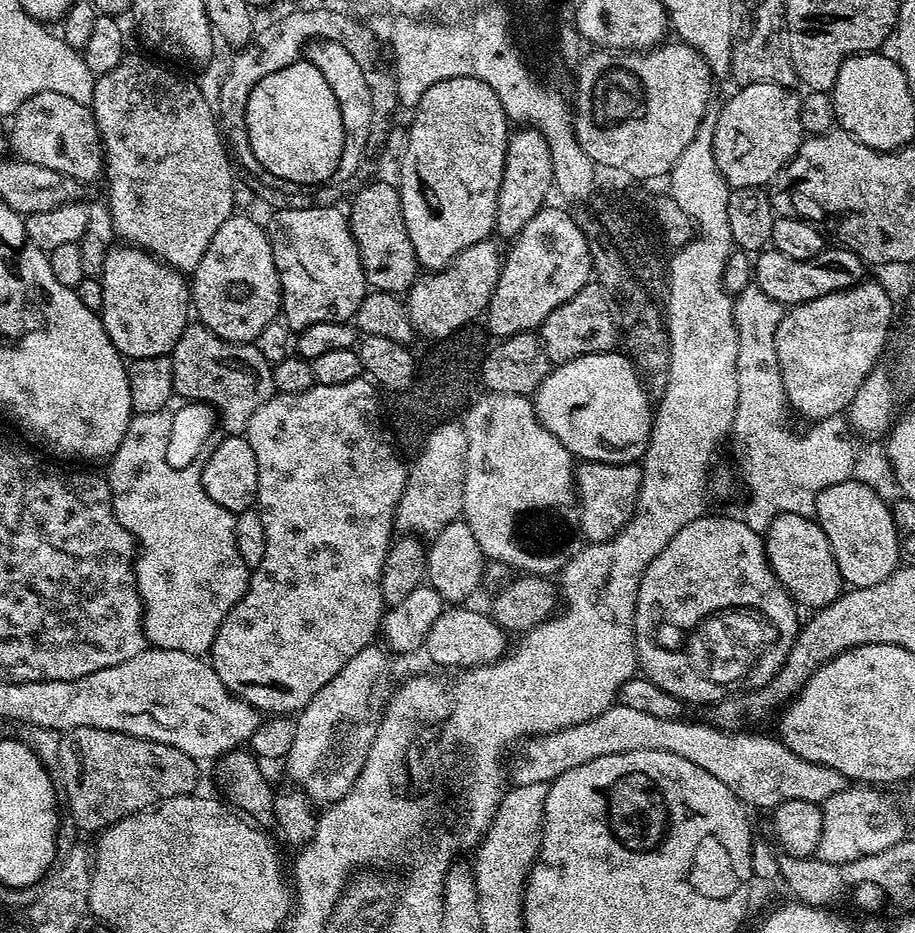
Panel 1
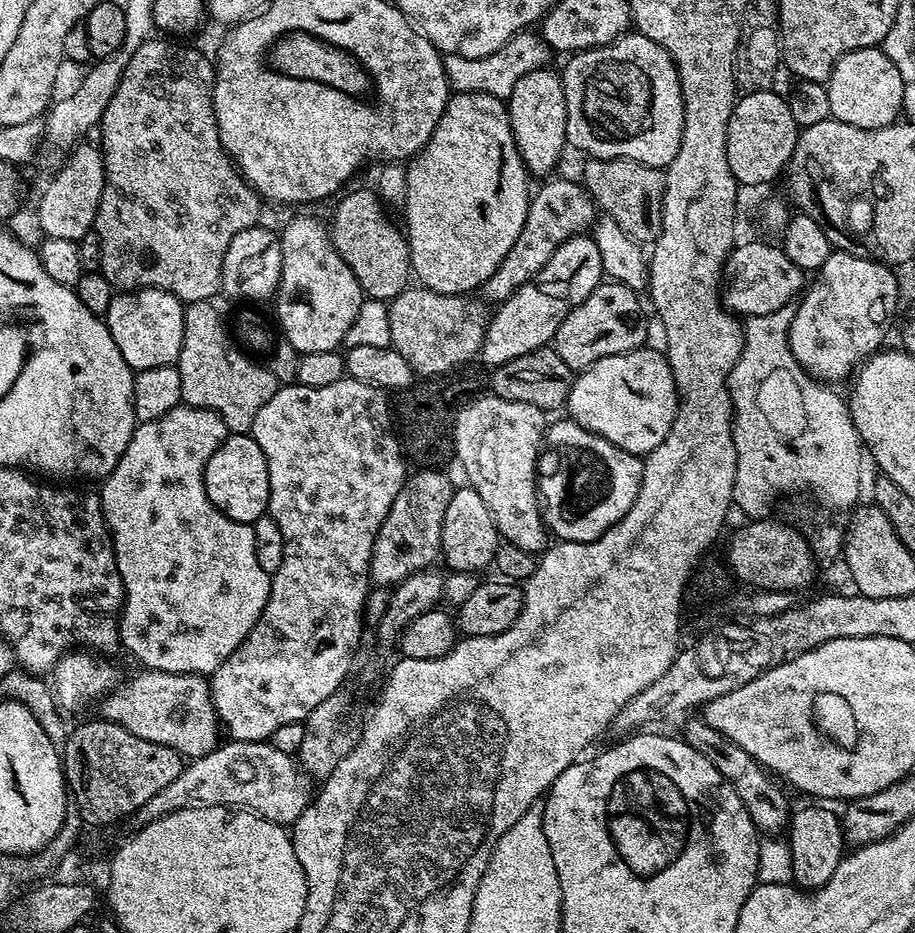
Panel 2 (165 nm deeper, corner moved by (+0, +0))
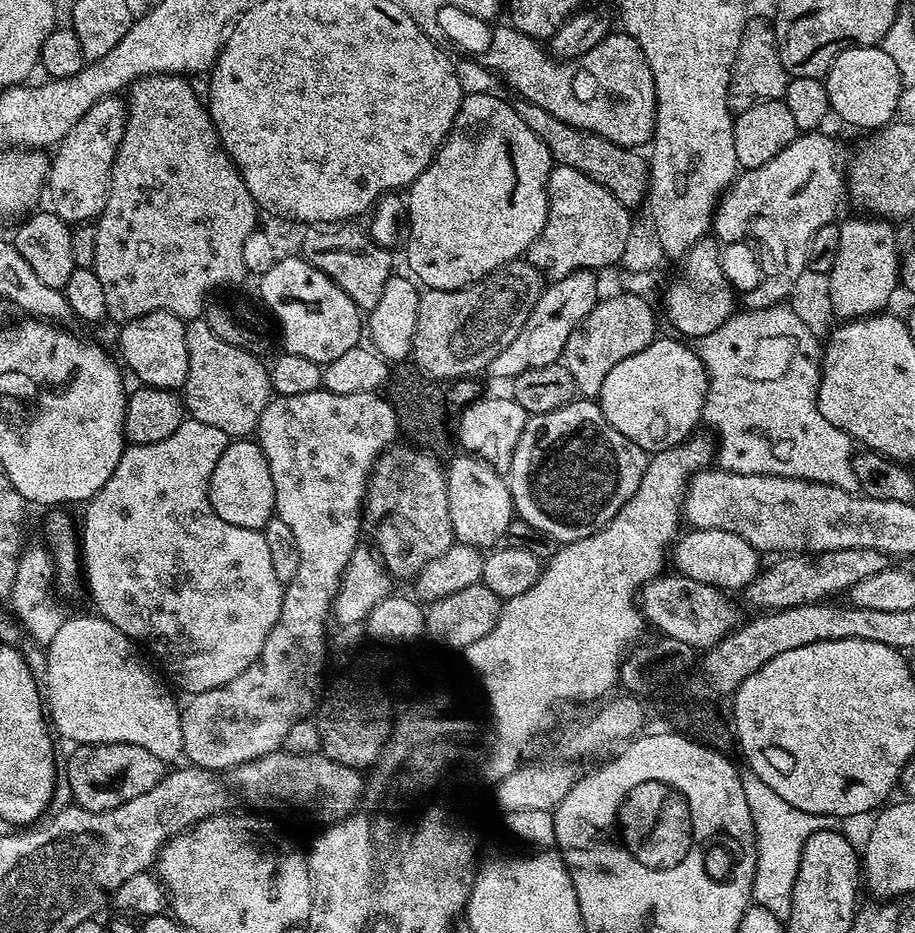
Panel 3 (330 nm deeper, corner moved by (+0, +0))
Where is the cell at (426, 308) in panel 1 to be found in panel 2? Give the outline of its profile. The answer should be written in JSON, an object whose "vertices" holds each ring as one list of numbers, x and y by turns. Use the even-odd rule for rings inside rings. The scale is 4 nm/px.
{"vertices":[[548,178,543,181,544,184,540,189,535,189,534,195,531,197,528,205,528,217,524,223,522,234,518,234,518,242,514,242,514,246,510,250,510,254,506,254,506,258,502,258,502,266,498,266,498,270,494,270,494,274,485,282,482,289,482,296,485,301,503,302,510,298,510,294,514,294,514,290,518,290,526,282,530,282,542,270,542,266,546,266,546,262,550,262,550,254,554,254,554,250,558,250,558,246,562,246,562,242,566,242,571,236,578,236,587,233,591,229,597,215,598,209,592,203,592,198,588,194,587,188,583,183,572,180,552,180,556,178]]}

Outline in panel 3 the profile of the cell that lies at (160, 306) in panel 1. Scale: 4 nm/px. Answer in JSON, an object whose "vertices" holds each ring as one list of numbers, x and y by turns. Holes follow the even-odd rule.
{"vertices":[[148,312,136,320,127,321,120,332,119,359,123,367,129,373,132,371,141,385,149,388,183,389,190,366,184,326,185,321,169,312]]}

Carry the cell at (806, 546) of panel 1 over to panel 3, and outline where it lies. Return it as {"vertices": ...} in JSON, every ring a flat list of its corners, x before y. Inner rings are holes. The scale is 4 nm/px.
{"vertices":[[698,528,686,532,677,539,670,554,671,563,672,560,676,563,675,571,679,575,706,582,721,590,742,590,756,577,757,572,761,571,761,553,752,548,750,542,746,542,746,538,730,534,730,530,713,528]]}

